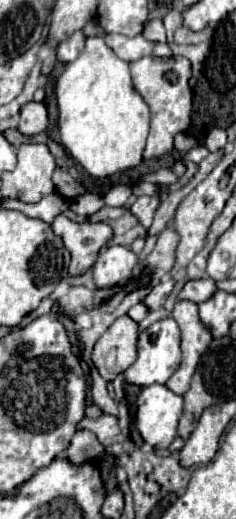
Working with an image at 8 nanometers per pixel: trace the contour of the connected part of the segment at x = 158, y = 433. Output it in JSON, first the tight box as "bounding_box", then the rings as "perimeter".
{"bounding_box":[136,385,182,449],"perimeter":[[[166,385],[144,387],[136,401],[136,427],[142,439],[156,449],[166,449],[176,437],[182,403],[182,397]]]}

